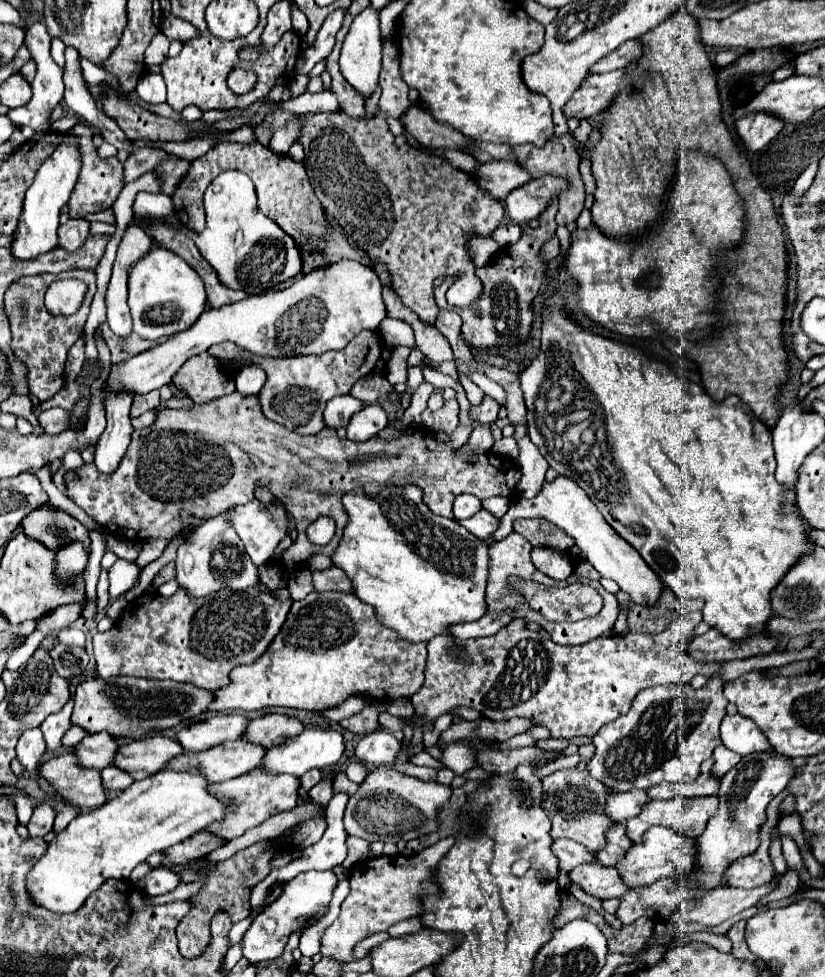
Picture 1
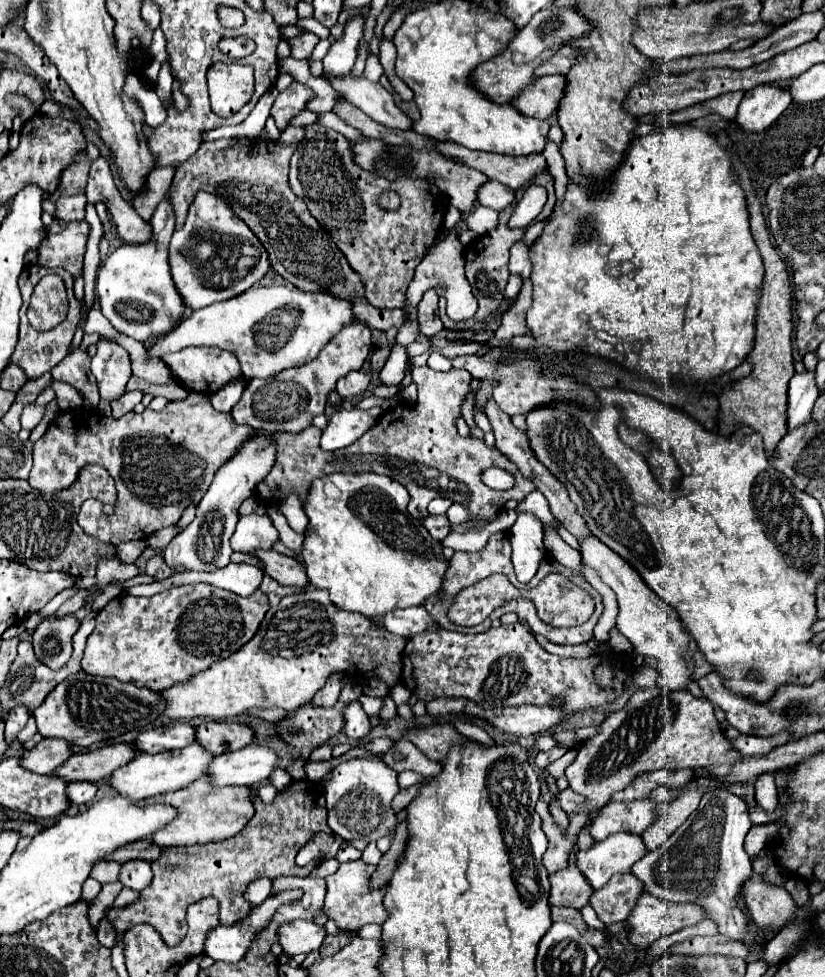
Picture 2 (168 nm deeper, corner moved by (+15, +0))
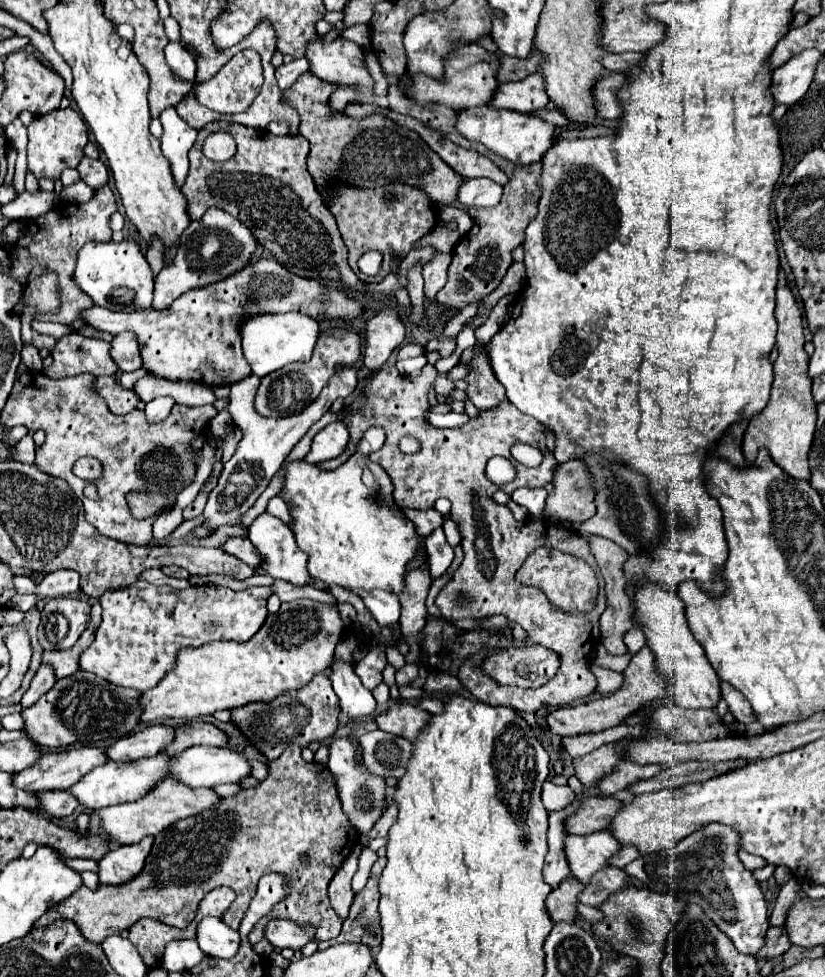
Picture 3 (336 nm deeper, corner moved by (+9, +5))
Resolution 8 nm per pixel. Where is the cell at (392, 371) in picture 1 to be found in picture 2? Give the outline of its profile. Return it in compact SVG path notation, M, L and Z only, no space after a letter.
M396 344L393 347L388 362L384 364L382 372L380 372L380 381L388 386L398 384L405 376L406 362L408 355L403 346Z

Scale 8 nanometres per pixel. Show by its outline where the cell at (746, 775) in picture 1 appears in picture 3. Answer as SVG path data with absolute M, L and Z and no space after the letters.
M710 823L698 829L698 833L684 837L672 849L642 855L640 859L628 863L624 871L640 879L650 889L664 891L688 905L700 905L714 925L730 937L740 953L754 955L764 945L768 909L760 883L754 879L752 871L742 865L738 851L738 833L734 833L730 825Z

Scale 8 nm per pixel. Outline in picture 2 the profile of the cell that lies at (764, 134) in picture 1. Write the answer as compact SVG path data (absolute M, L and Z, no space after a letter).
M760 84L744 94L736 122L746 132L762 132L790 106L790 102L792 96L786 88Z

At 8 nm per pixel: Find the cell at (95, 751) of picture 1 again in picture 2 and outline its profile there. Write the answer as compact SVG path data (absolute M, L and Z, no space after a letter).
M46 738L20 756L20 766L36 774L52 774L52 770L56 770L56 766L60 766L60 762L64 762L64 758L70 754L72 752L66 742L60 742L58 738Z

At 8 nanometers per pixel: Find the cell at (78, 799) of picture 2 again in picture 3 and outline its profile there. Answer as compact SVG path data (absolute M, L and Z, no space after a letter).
M54 789L46 793L38 793L38 797L40 797L40 811L46 811L52 817L68 817L78 807L78 801L70 797L70 791Z

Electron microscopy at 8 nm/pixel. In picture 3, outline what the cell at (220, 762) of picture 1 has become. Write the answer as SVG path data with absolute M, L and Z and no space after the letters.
M160 751L156 757L148 757L142 761L108 761L100 765L98 769L84 775L78 785L70 787L70 793L88 809L102 809L108 805L118 805L126 801L138 801L148 793L158 781L166 779L166 765L170 765L170 755L166 751Z

